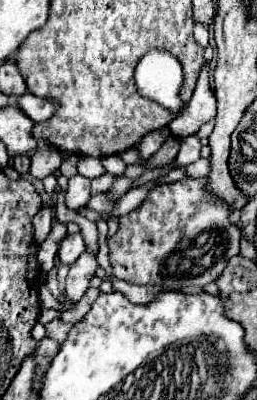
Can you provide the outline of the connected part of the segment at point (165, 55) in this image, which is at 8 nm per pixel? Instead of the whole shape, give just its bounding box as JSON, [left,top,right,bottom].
[134,50,184,110]

